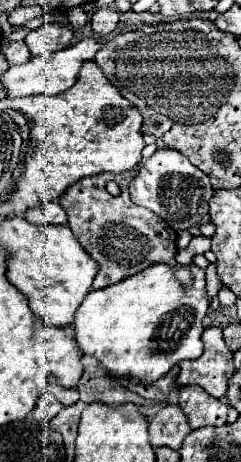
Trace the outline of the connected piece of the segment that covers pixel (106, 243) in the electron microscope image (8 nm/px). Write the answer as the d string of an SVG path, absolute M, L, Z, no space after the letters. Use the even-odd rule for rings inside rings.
M122 172L122 174L96 174L78 180L72 184L62 196L60 206L68 214L68 226L72 228L74 236L82 244L82 248L100 264L100 270L94 280L94 288L106 288L110 284L116 284L150 264L172 264L176 262L176 232L154 212L140 208L132 204L128 194L128 184L134 178L134 172ZM112 180L120 184L122 194L112 196L106 192L106 182Z

